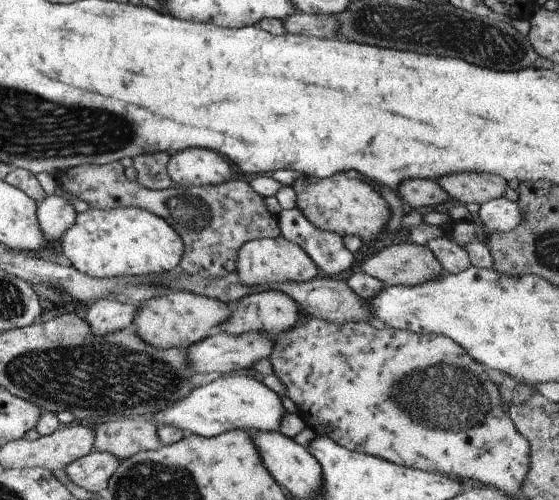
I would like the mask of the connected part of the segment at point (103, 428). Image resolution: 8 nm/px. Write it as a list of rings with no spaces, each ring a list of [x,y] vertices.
[[[150,416],[123,418],[92,428],[96,434],[94,451],[108,452],[121,461],[138,452],[162,447],[157,423]]]

